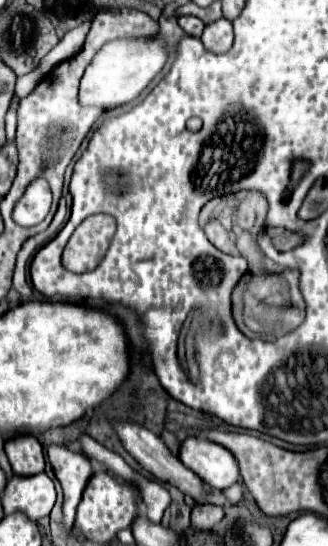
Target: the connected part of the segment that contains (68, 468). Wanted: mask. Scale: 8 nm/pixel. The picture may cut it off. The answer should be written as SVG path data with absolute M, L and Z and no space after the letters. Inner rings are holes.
M66 444L48 446L48 460L54 468L56 478L62 484L62 490L64 490L64 506L62 506L64 520L62 520L62 524L66 530L70 530L74 524L76 506L82 498L82 490L86 488L86 482L92 476L92 464L82 452L74 450Z

